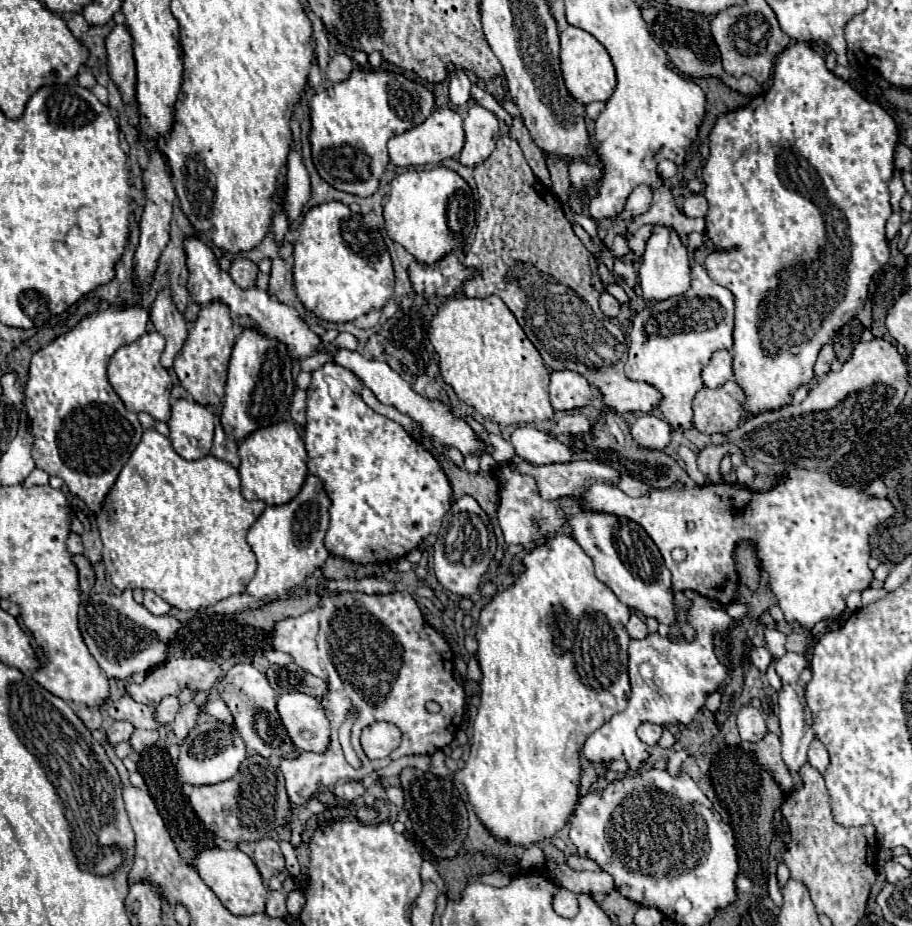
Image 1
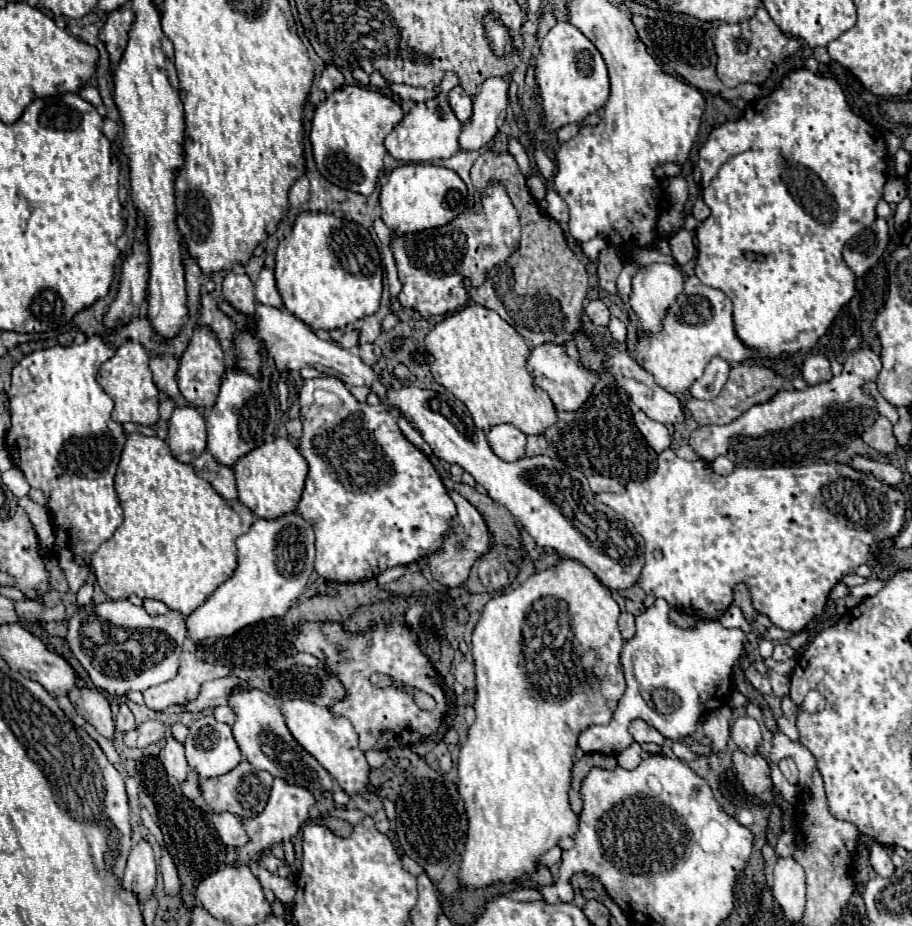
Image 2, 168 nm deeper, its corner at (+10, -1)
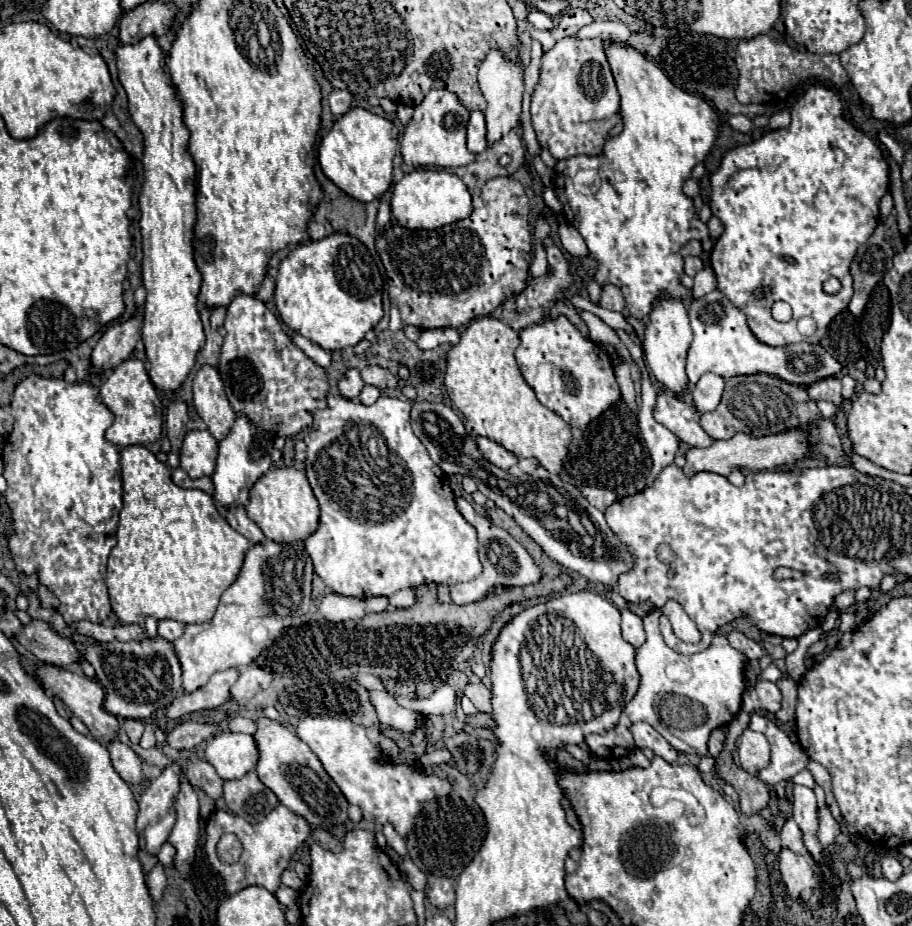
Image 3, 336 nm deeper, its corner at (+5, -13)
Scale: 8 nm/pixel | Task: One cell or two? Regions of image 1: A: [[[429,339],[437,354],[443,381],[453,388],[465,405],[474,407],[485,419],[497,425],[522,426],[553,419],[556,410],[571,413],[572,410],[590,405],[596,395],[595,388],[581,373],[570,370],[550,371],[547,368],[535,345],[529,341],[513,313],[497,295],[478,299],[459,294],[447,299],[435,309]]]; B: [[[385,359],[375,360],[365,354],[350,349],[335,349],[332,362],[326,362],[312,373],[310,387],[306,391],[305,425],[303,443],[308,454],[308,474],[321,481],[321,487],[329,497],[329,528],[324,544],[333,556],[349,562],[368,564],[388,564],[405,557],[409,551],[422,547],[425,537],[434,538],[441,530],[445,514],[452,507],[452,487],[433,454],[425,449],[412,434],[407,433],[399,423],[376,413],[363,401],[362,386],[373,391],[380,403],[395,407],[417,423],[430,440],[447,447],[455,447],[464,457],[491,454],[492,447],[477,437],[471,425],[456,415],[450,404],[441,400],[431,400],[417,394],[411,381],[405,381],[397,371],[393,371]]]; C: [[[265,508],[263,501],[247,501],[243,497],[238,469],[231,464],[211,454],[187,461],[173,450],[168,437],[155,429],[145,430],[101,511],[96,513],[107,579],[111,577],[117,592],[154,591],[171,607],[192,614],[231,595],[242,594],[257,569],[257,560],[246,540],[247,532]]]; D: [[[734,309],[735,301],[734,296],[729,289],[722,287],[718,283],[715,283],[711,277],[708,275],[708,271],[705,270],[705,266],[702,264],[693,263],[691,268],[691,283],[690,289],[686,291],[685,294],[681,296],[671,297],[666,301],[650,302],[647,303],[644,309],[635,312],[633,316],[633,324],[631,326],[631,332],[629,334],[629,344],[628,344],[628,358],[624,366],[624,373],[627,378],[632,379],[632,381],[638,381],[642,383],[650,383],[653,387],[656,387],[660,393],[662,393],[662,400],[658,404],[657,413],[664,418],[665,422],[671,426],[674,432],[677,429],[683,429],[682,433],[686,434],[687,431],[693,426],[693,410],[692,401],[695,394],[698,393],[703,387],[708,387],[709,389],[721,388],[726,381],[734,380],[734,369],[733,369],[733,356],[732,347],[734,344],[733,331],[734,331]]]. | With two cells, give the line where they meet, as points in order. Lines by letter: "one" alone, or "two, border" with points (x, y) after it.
A: two, border (551, 371), (549, 373), (547, 392), (550, 404), (555, 410)
B: two, border (332, 362), (348, 368), (362, 385)
C: one
D: two, border (731, 352), (726, 349), (720, 349), (711, 356), (701, 372), (701, 380), (704, 385)

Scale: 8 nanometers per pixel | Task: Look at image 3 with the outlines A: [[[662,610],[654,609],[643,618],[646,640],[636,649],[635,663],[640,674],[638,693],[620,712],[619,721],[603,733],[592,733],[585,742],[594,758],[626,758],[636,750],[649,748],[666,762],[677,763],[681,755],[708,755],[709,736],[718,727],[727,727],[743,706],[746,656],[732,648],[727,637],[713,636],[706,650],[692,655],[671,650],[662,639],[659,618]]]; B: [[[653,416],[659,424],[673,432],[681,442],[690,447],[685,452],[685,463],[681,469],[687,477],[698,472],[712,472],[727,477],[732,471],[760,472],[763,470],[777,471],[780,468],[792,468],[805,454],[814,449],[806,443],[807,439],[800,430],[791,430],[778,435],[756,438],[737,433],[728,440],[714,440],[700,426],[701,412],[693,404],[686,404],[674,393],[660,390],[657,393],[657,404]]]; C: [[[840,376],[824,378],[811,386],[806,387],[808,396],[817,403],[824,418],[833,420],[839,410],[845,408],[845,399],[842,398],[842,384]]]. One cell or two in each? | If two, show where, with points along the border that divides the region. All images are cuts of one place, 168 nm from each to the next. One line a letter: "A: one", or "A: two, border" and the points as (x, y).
A: two, border (632, 734), (630, 727), (636, 721), (645, 721), (681, 754)
B: two, border (715, 441), (705, 447), (690, 447)
C: two, border (817, 403), (820, 400), (826, 400), (843, 405)

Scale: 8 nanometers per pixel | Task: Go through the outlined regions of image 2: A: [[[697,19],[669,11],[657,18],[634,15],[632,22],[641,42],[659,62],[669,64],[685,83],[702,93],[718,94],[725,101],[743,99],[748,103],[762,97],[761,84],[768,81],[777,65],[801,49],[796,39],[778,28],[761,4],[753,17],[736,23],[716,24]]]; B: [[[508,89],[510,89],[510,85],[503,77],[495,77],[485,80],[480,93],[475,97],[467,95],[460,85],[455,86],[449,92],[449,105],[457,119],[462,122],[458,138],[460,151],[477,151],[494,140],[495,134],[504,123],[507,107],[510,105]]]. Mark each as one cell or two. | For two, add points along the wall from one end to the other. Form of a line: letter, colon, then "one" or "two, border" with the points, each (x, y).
A: two, border (717, 24), (712, 39), (716, 54), (716, 75), (728, 87), (742, 82), (760, 85)
B: two, border (472, 97), (471, 113), (462, 123)

